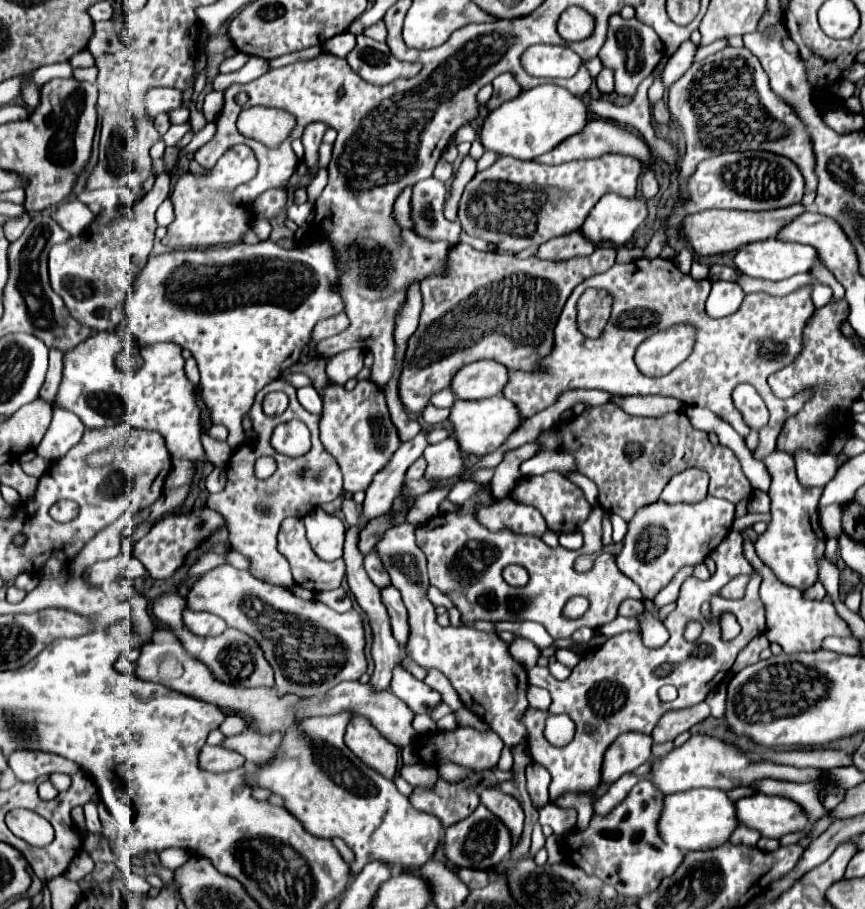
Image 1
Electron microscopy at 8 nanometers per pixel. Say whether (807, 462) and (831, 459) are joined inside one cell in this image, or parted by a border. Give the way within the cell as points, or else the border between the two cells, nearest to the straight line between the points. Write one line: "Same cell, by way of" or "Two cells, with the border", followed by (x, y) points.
Same cell, by way of (819, 465)

